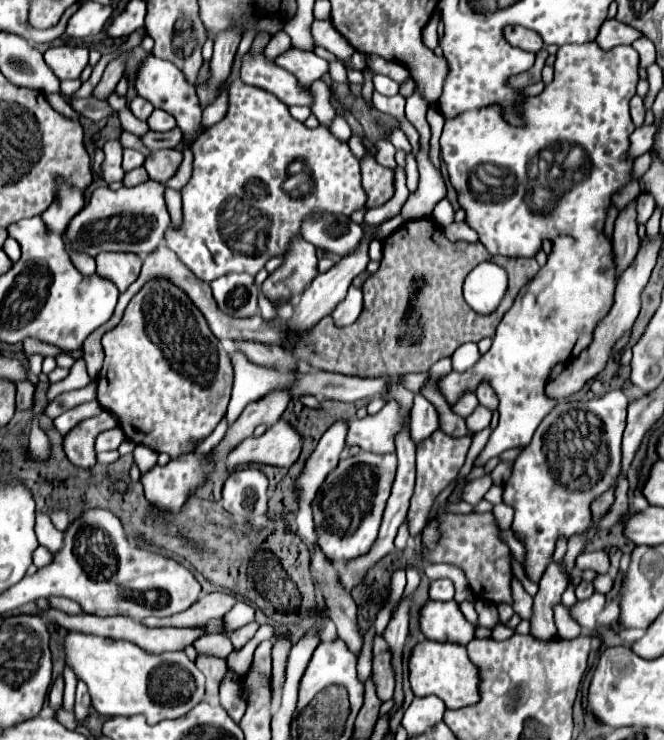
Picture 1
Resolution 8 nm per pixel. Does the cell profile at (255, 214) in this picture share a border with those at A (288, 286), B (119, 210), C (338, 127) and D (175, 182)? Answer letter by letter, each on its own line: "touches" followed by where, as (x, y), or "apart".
A: touches (289, 244)
B: touches (165, 232)
C: touches (337, 137)
D: touches (191, 170)

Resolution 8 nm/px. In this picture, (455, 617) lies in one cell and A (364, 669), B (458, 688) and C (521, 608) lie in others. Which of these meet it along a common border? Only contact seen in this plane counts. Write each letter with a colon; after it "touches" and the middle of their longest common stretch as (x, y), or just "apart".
A: apart
B: touches (445, 642)
C: apart

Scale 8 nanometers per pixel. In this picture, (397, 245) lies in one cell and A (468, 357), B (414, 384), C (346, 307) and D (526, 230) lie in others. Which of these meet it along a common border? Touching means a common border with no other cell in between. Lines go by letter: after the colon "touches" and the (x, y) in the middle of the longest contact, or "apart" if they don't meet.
A: touches (462, 344)
B: touches (414, 373)
C: touches (357, 318)
D: touches (501, 254)

